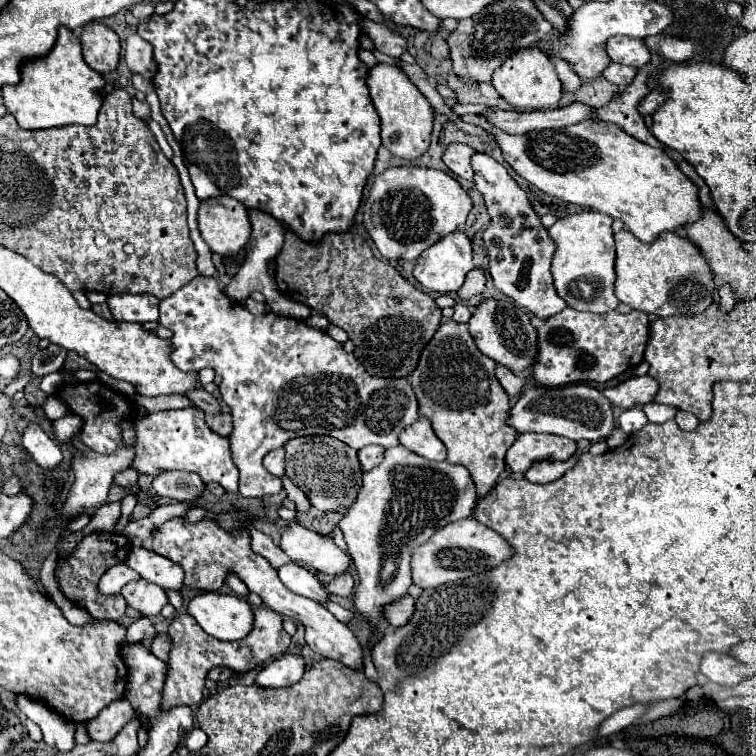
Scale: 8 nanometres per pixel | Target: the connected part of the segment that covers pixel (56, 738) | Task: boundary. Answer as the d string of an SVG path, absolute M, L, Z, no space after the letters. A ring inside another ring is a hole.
M19 694L17 706L29 720L33 720L41 728L43 740L49 746L53 746L59 752L69 752L75 746L73 722L69 722L67 718L61 718L61 714L47 708L43 702L37 702L35 698L25 698Z

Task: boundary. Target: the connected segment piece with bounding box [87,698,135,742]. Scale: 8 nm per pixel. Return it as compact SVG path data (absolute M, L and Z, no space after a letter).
M119 698L115 702L111 702L109 706L105 706L105 710L101 710L101 714L97 714L97 718L87 722L87 734L91 740L109 742L131 720L133 714L135 714L135 710L129 704L129 700Z

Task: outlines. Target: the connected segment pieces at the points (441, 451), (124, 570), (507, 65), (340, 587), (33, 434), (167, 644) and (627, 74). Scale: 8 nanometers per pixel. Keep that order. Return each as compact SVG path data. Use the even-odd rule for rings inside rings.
M419 416L419 420L411 426L407 426L401 434L399 440L405 448L411 452L425 456L429 460L445 460L447 458L447 448L445 444L437 438L437 434L431 428L431 422L425 416Z
M117 564L117 566L109 568L109 570L101 576L101 580L99 580L99 590L101 590L103 594L117 594L117 592L121 592L121 588L123 588L127 582L139 580L139 578L141 578L141 576L139 576L135 570L131 570L127 564Z
M529 46L519 50L517 54L509 56L493 74L493 86L499 96L519 110L543 110L543 108L557 108L563 96L563 86L557 76L553 62L537 48Z
M345 572L345 574L339 574L331 580L331 584L327 584L327 592L329 594L337 594L337 596L349 596L353 592L353 586L355 586L355 578L351 572Z
M31 422L25 432L23 432L23 446L27 448L27 452L33 456L33 460L41 466L41 468L55 468L63 454L61 448L57 446L55 440L51 440L43 428L35 422Z
M167 634L157 636L157 638L153 640L153 644L151 644L151 652L153 652L157 658L161 658L163 662L167 662L167 654L169 654L169 650L171 650L171 640L169 640Z
M609 64L609 66L603 70L603 76L605 76L609 82L617 84L619 88L629 86L629 82L633 82L635 74L637 74L637 68L633 68L633 66L623 66L623 64Z

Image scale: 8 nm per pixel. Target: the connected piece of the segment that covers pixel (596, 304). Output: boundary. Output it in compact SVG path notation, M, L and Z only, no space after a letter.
M583 210L567 214L549 228L549 234L557 244L551 266L555 288L557 294L575 310L603 314L615 310L619 304L615 296L615 240L611 222L613 218L607 214Z

